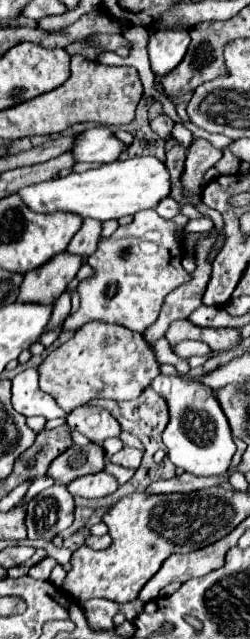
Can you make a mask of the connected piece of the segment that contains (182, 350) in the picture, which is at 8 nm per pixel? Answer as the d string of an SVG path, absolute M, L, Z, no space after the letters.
M185 340L185 342L177 344L177 346L173 346L171 350L173 350L179 358L183 358L183 360L187 360L187 358L191 358L191 356L203 356L203 354L211 352L211 348L209 348L207 344L195 342L195 340Z

